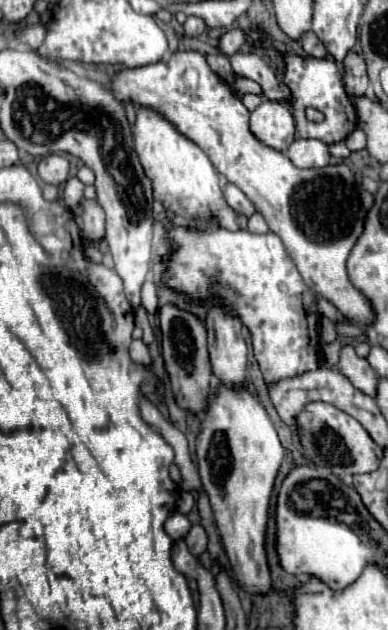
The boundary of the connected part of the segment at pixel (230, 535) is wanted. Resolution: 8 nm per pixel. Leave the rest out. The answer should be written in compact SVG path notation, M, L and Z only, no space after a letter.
M218 384L218 394L208 400L204 422L196 438L196 458L202 486L214 510L226 556L232 570L248 592L268 592L270 572L264 554L264 532L268 522L268 504L274 478L282 464L284 448L276 428L260 402L258 394L248 386L230 388Z

